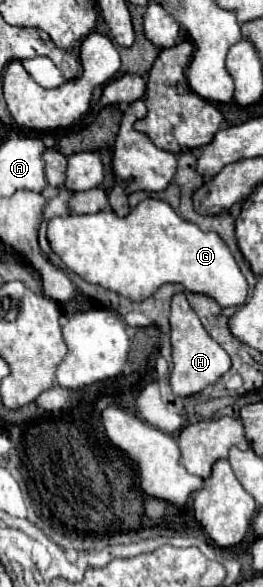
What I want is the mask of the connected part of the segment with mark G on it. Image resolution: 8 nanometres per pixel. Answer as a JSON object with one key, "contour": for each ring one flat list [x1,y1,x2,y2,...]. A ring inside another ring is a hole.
{"contour":[[155,198,139,202,129,216,119,218,115,212,97,212,79,216,75,212,49,220,47,240,55,254,65,262,69,270,81,276,89,284,99,284,107,290,113,290,129,300,147,300,163,284,183,284,185,290,193,294,203,294,213,298,219,306,241,306,247,298,247,280,243,278,239,266,227,244,215,232,201,232,199,226,177,216,175,210]]}

